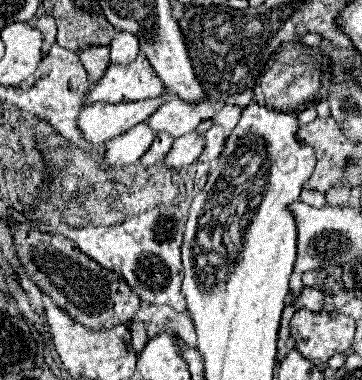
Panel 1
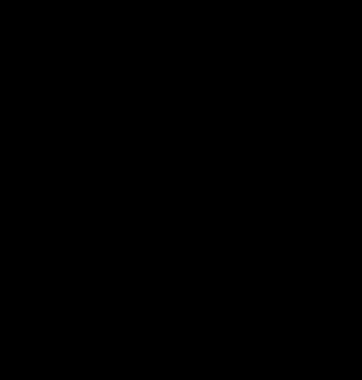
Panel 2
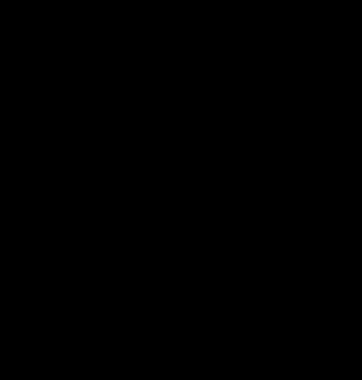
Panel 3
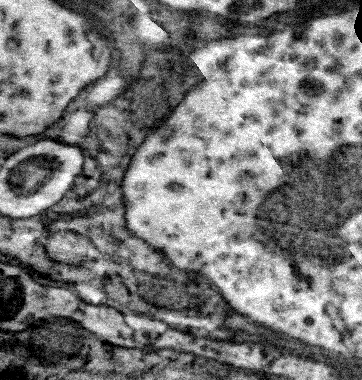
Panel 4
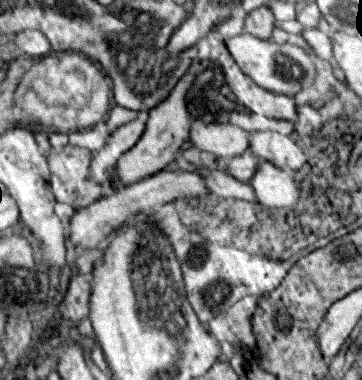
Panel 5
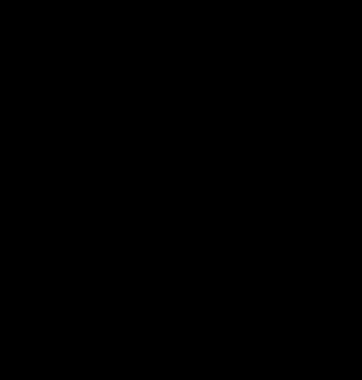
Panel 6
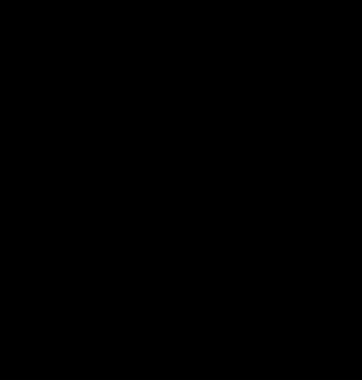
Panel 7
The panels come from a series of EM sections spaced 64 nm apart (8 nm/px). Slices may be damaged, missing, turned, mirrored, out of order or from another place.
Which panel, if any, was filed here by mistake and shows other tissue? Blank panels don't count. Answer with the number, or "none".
4

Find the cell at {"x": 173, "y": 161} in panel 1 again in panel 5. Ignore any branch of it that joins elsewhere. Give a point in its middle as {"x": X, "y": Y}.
{"x": 222, "y": 184}

